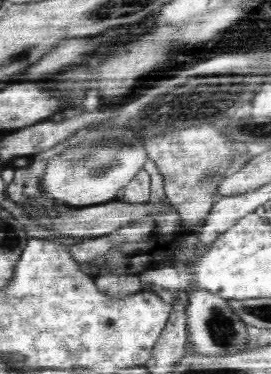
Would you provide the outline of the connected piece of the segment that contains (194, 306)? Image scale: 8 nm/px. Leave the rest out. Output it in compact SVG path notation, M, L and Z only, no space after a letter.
M199 287L189 288L183 297L187 303L185 316L188 347L192 347L194 353L221 357L247 350L247 337L251 336L247 333L248 325L233 312L227 300Z

